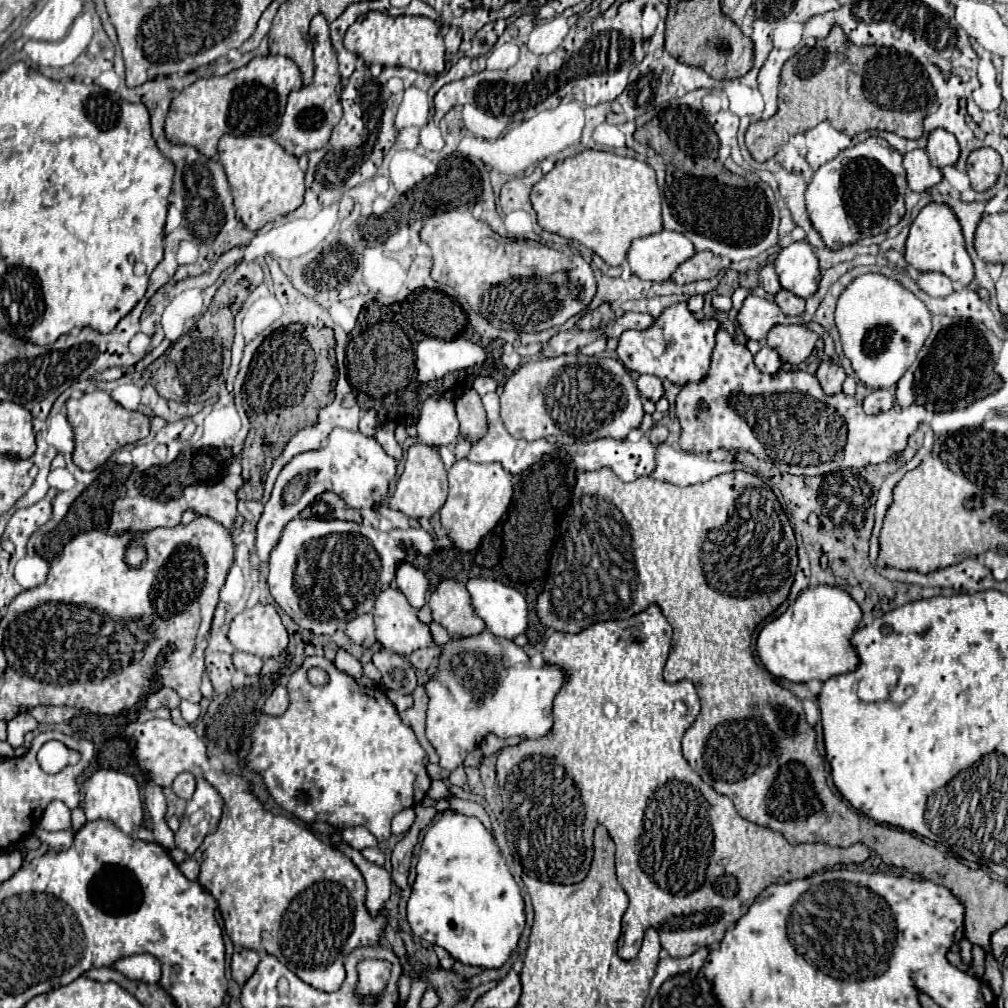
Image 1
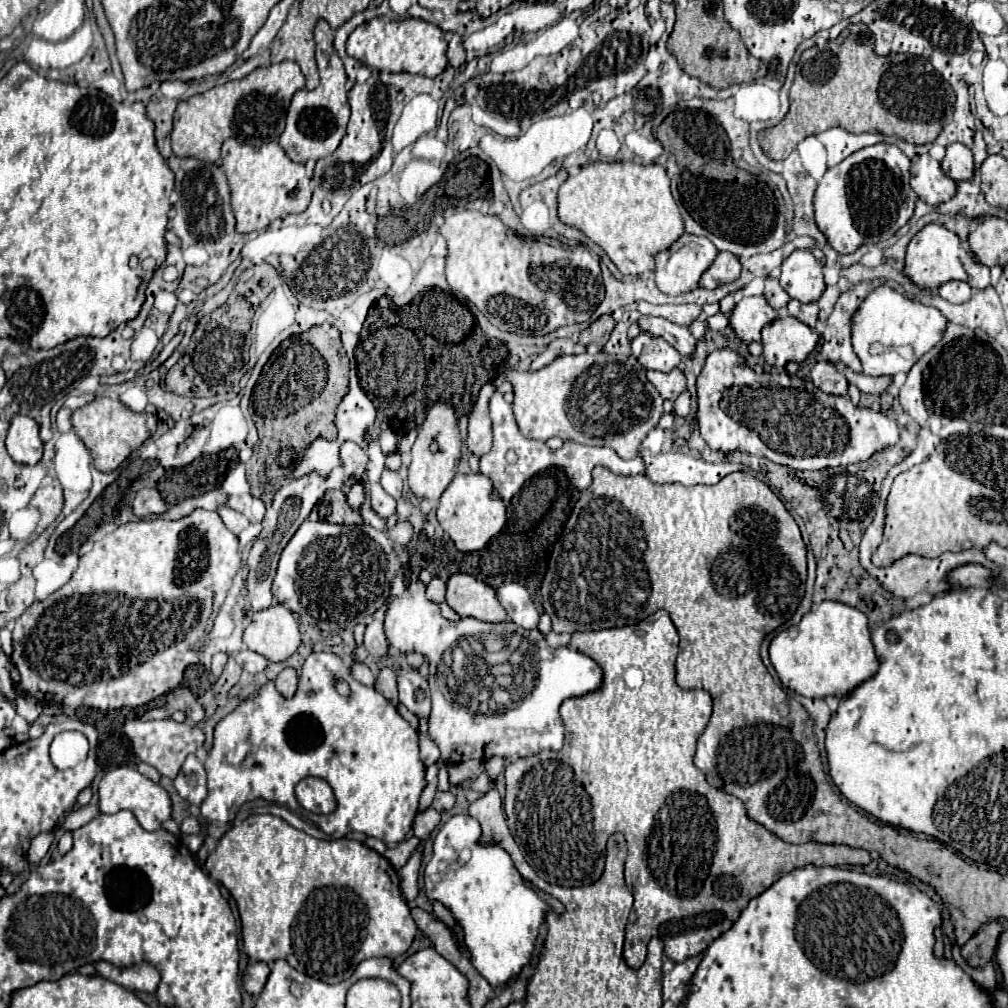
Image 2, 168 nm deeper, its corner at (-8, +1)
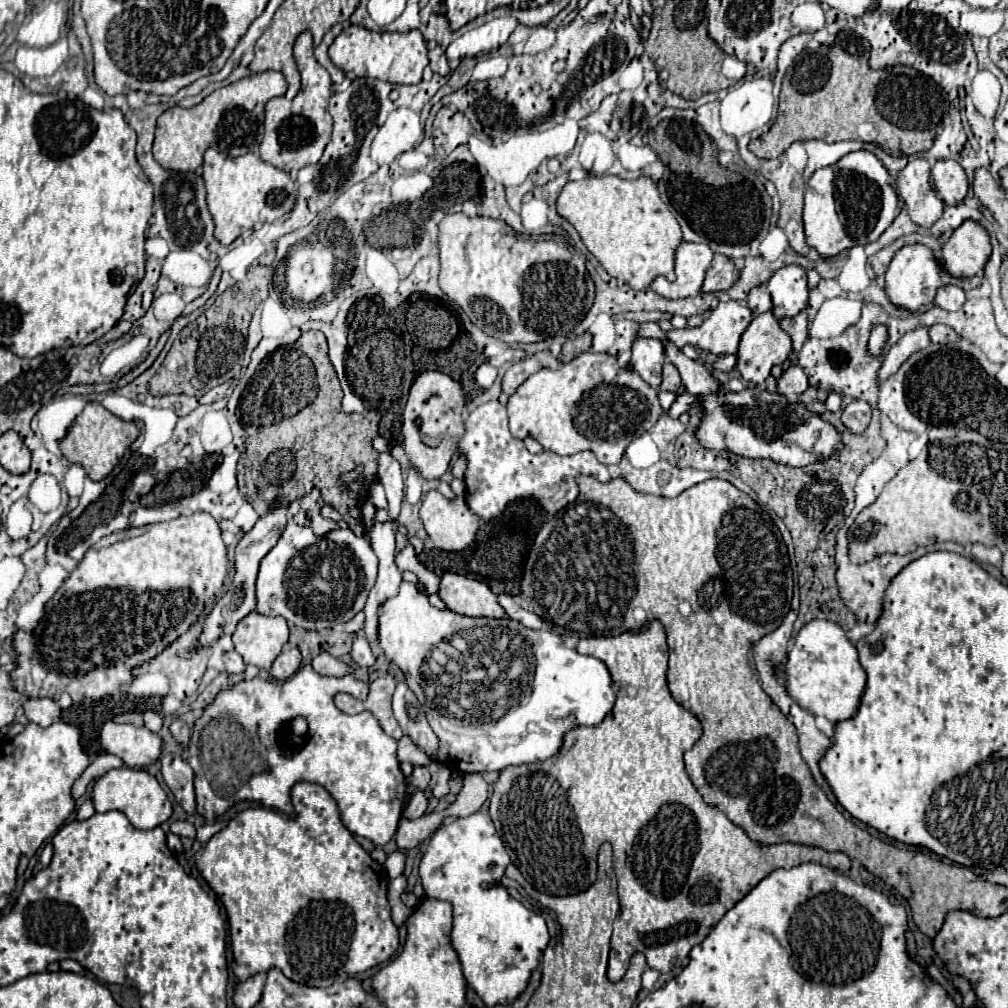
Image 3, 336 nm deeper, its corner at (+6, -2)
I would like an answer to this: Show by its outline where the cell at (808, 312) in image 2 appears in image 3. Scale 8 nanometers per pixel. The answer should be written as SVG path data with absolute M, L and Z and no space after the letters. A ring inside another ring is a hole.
M799 312L797 316L793 318L785 318L781 320L781 328L791 336L793 340L793 350L799 352L803 342L807 340L807 312Z

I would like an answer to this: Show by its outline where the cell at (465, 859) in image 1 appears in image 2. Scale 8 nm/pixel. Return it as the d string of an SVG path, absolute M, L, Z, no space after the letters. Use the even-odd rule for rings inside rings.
M453 815L439 829L433 841L433 857L425 867L425 895L431 903L439 901L451 911L453 921L463 931L463 941L471 953L473 967L493 987L499 987L509 983L511 977L529 963L549 907L525 885L509 853L495 845L479 847L479 837L481 825L471 815ZM465 849L471 851L467 863L463 863Z

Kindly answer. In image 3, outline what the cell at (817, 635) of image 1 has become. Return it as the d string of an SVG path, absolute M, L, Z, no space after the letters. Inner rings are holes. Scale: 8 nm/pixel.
M813 620L801 628L795 638L793 650L785 660L787 692L805 710L815 716L825 716L833 724L855 716L867 674L857 660L855 646L847 640L841 626L829 620Z

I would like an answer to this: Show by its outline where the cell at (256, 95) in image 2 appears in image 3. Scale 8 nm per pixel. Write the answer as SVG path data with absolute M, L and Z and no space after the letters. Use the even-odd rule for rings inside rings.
M267 70L215 90L201 104L189 110L181 106L167 108L157 120L155 142L153 142L155 160L165 170L187 172L187 170L197 170L201 166L203 152L207 148L217 148L229 156L243 156L255 150L261 144L263 128L253 128L253 126L263 122L265 104L275 96L283 96L285 90L287 86L283 74Z

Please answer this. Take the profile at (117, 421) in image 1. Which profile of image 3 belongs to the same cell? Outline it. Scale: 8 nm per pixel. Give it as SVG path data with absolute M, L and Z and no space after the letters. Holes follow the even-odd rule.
M87 402L83 412L75 418L67 436L61 440L61 452L71 464L81 464L87 470L87 476L95 482L103 480L123 458L125 450L137 440L139 428L135 422L125 422L119 416L111 414L99 402Z

